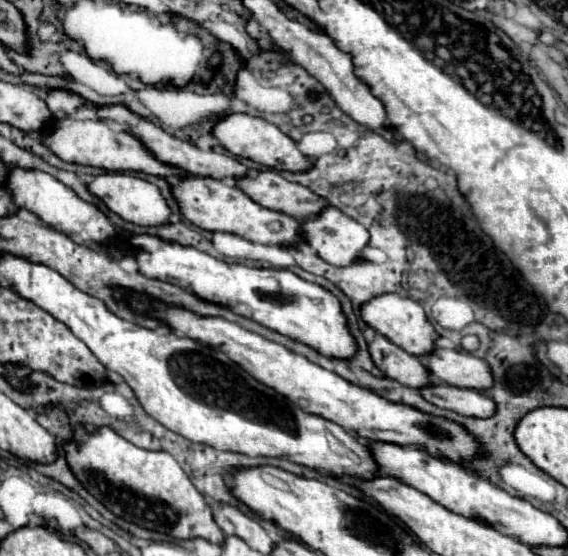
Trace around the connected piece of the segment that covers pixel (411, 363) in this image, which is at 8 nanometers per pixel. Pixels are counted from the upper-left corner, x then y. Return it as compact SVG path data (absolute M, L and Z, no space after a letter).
M377 335L375 341L369 343L369 353L373 363L391 379L411 387L421 389L431 385L431 371L423 363L423 359L403 351L401 347L393 345L387 337Z

